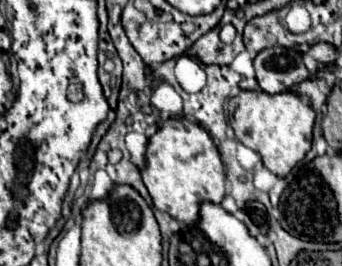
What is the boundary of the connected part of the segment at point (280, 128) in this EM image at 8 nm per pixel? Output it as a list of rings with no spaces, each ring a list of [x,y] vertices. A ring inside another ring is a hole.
[[[240,90],[238,96],[228,102],[228,120],[236,132],[236,140],[256,150],[262,164],[276,176],[286,176],[310,150],[314,118],[314,110],[290,90],[274,96],[256,90]]]

